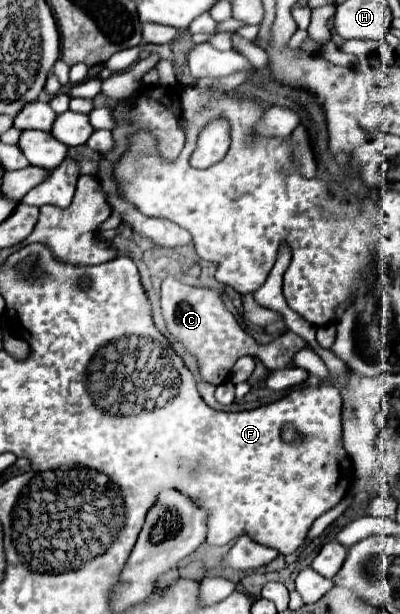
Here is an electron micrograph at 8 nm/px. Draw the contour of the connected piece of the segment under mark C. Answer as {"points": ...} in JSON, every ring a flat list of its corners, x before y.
{"points":[[175,279,165,281,161,289,161,311,167,331,197,359,201,379,215,387,229,379,231,367,243,355,260,359,268,370,274,371,290,367,293,355,307,346,304,339,290,330,267,345,259,345,249,333,241,329,233,313,227,311,217,289,193,287]]}

